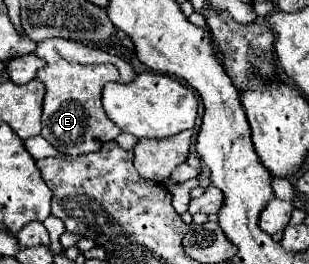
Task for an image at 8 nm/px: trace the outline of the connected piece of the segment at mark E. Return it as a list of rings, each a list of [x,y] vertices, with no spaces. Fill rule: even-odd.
[[[45,39],[45,43],[37,43],[35,53],[47,61],[47,65],[37,71],[37,79],[45,85],[41,137],[65,155],[87,155],[103,143],[115,141],[121,131],[117,131],[117,127],[105,119],[105,111],[101,111],[101,87],[109,81],[131,81],[135,77],[133,67],[119,57],[69,39]]]

